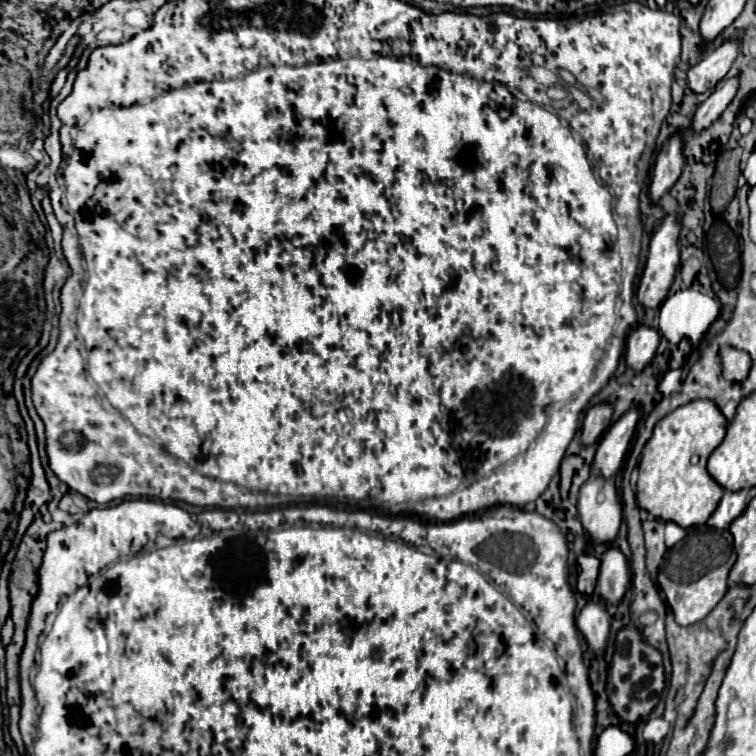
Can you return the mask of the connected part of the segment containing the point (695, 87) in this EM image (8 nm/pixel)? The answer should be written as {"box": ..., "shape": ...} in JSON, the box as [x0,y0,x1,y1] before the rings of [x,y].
{"box":[687,37,739,93],"shape":[[[731,37],[731,39],[723,41],[717,49],[709,51],[687,73],[687,81],[689,81],[691,91],[703,93],[707,89],[713,89],[727,75],[737,53],[739,53],[739,37]]]}

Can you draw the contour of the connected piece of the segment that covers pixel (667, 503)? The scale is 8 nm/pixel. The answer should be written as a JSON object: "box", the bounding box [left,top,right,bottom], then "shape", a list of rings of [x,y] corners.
{"box":[637,399,727,527],"shape":[[[695,399],[691,403],[685,403],[683,407],[677,407],[671,411],[671,415],[665,415],[653,429],[653,437],[645,443],[639,463],[639,479],[637,479],[637,503],[641,509],[649,511],[653,517],[663,521],[673,521],[681,527],[693,527],[703,525],[709,515],[715,511],[723,497],[723,487],[707,473],[707,459],[717,449],[725,437],[727,419],[711,403],[709,399]]]}

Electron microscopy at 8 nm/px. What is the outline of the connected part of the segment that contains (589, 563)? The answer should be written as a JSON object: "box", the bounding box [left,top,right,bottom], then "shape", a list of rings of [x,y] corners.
{"box":[577,553,599,595],"shape":[[[583,553],[577,557],[577,589],[585,595],[591,595],[595,589],[595,581],[599,575],[599,559],[591,553]]]}

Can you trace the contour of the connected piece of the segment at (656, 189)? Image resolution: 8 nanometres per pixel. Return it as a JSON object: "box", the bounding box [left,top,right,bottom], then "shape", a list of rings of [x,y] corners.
{"box":[649,133,685,203],"shape":[[[675,133],[669,137],[669,141],[661,147],[661,151],[657,155],[657,163],[653,169],[653,181],[651,181],[651,189],[649,189],[653,203],[659,203],[663,193],[669,191],[671,185],[679,179],[683,163],[685,163],[683,139],[679,133]]]}

